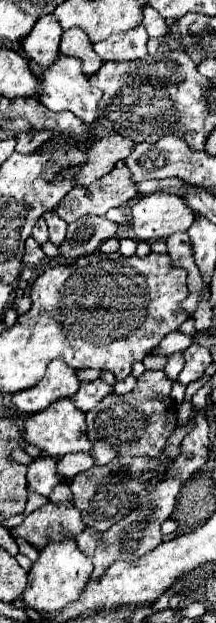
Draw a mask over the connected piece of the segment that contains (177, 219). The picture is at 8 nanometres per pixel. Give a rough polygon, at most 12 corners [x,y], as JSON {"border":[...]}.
{"border":[[154,192],[130,208],[140,242],[186,232],[194,212],[178,194]]}

